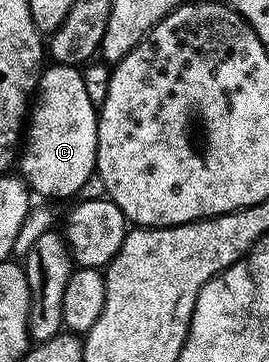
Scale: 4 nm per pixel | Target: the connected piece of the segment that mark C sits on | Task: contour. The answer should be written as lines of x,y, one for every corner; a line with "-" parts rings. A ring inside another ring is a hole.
48,65
39,75
37,93
34,95
33,105
29,110
29,121
25,126
25,141
17,158
17,170
23,181
36,195
44,194
47,198
78,195
82,185
89,180
91,174
96,173
98,127
97,108
89,100
89,92
85,92
82,69
78,66

